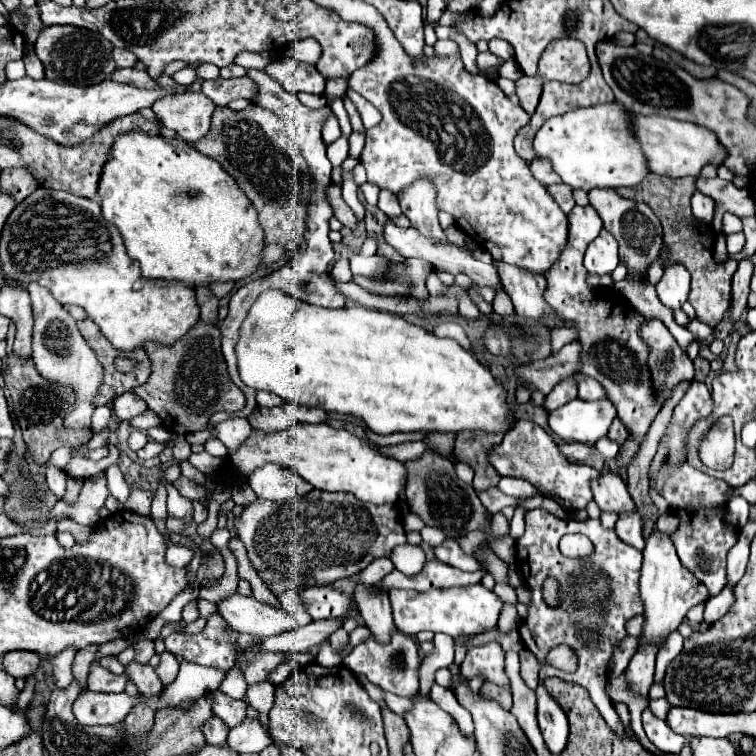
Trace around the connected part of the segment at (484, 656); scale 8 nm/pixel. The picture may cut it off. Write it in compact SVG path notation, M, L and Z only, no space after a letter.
M489 642L485 646L473 648L467 652L465 662L461 664L461 674L465 680L471 680L473 676L481 676L487 682L495 682L497 686L509 688L509 678L505 674L505 662L503 662L503 648L497 642Z

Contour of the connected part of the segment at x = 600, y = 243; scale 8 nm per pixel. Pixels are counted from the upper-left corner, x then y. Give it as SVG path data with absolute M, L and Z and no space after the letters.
M601 230L601 234L589 244L587 252L585 252L585 268L589 274L611 274L619 264L619 256L617 256L617 242L615 238L607 232Z

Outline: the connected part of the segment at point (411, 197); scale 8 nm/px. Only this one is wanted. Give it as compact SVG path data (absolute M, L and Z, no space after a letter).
M429 178L413 182L407 190L397 194L399 206L403 214L411 220L411 224L427 236L445 238L439 220L437 220L437 206L435 206L435 186Z

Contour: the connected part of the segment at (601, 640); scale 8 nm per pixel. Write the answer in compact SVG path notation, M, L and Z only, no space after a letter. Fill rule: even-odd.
M529 510L525 514L525 534L519 538L519 544L517 544L517 566L519 566L519 572L525 580L525 586L531 590L531 608L529 608L529 614L525 618L525 626L529 628L531 632L531 638L533 642L527 642L527 648L535 654L535 658L541 662L541 672L539 672L539 686L535 690L537 694L537 722L539 722L539 728L541 728L541 734L543 734L543 740L549 748L549 752L553 754L559 754L563 752L565 744L567 744L567 736L569 736L569 726L567 726L567 716L565 712L559 708L559 704L551 698L551 696L545 696L545 688L543 688L543 680L545 676L561 676L561 680L565 682L585 682L585 690L591 694L591 700L595 702L597 710L601 712L601 716L605 718L605 722L609 724L609 728L623 736L625 730L623 730L623 724L619 720L619 714L615 712L613 704L609 704L611 700L607 698L607 692L605 692L605 682L607 682L607 662L611 658L611 652L613 652L613 646L619 644L627 634L625 634L625 622L637 614L643 612L643 602L639 598L639 574L641 574L641 552L635 550L633 546L627 546L625 542L621 542L615 534L615 530L605 530L599 522L599 532L589 528L587 522L593 522L593 520L585 520L585 522L575 522L575 520L559 520L557 516L549 514L547 510ZM571 532L579 532L579 534L585 534L593 544L595 544L595 560L571 560L571 558L565 558L561 552L559 552L559 540L563 534L571 534ZM547 576L553 576L559 580L561 584L561 606L559 610L551 610L545 602L543 602L543 596L541 596L541 586L543 586L543 580ZM557 644L569 644L573 646L573 650L577 652L579 656L579 668L575 674L565 674L561 670L555 670L551 666L545 664L545 656L551 648L555 648Z

